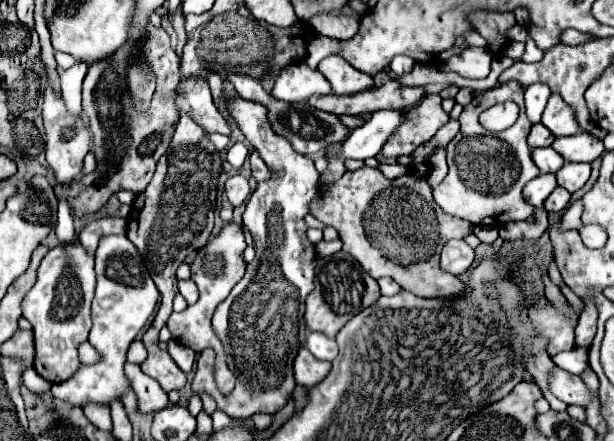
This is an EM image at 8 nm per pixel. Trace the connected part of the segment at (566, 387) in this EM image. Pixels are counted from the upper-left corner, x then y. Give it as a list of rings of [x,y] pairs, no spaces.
[[[561,368],[553,370],[553,374],[549,378],[549,390],[565,404],[575,404],[575,406],[587,408],[593,402],[593,392],[583,384],[583,380]]]

